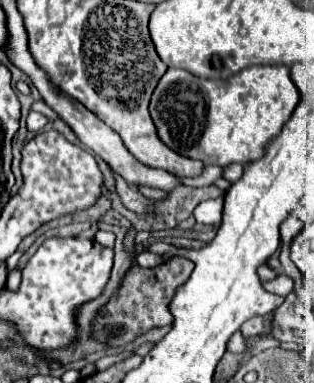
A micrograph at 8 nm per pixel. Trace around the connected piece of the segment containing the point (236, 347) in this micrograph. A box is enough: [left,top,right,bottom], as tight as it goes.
[227,331,247,353]

